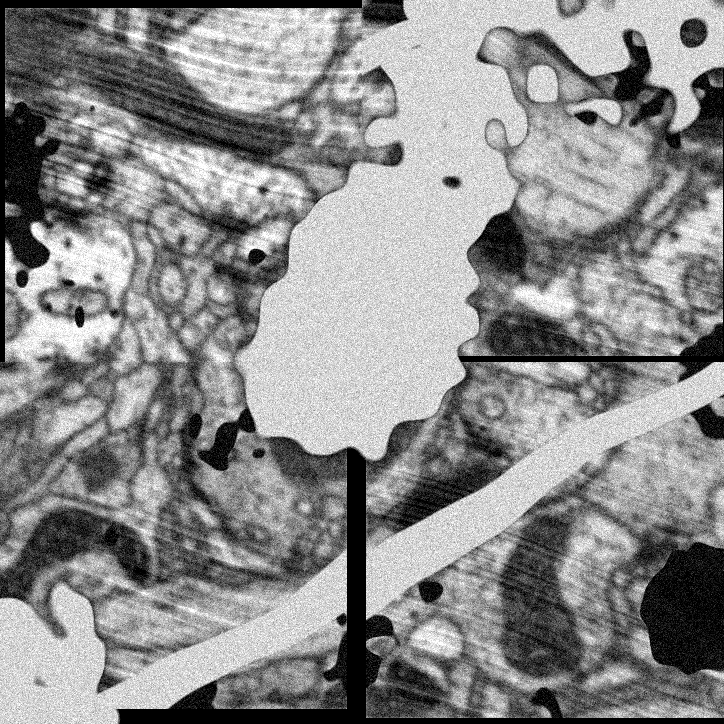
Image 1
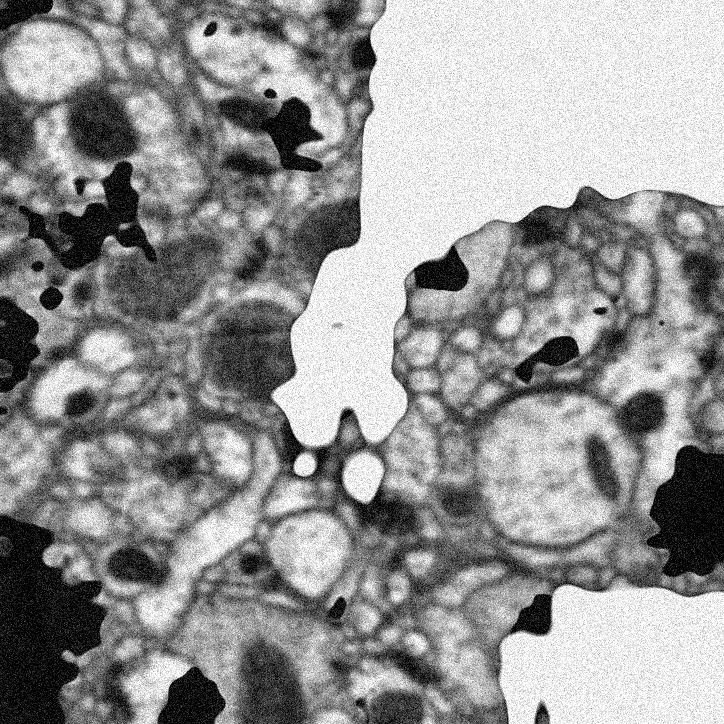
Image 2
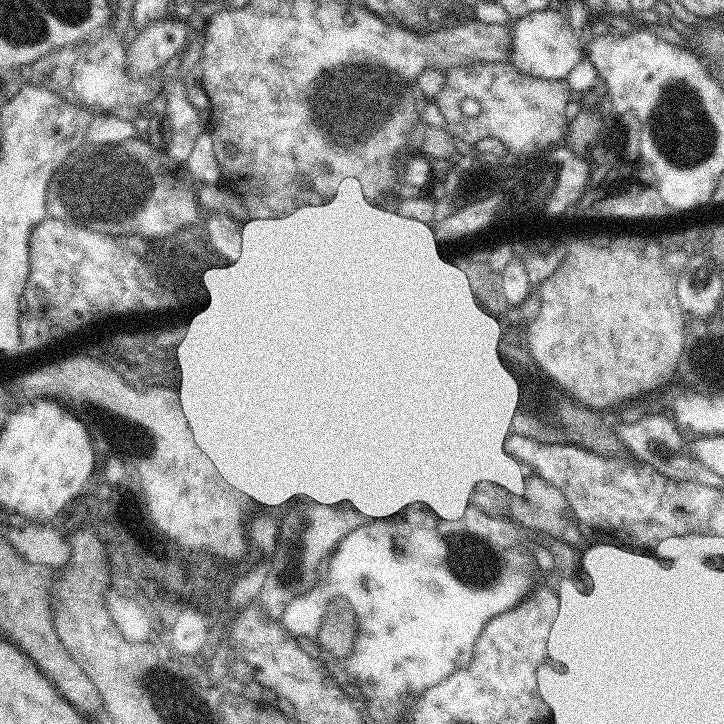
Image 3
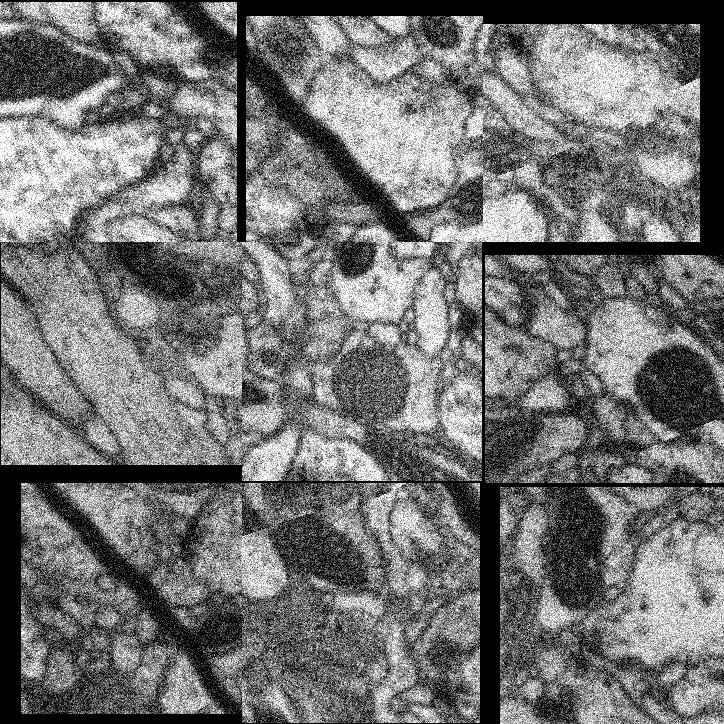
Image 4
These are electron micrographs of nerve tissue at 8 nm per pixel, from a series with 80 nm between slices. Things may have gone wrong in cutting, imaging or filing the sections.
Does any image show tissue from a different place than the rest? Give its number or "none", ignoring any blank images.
2

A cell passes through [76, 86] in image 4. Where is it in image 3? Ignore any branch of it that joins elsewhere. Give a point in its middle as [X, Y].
[421, 592]

